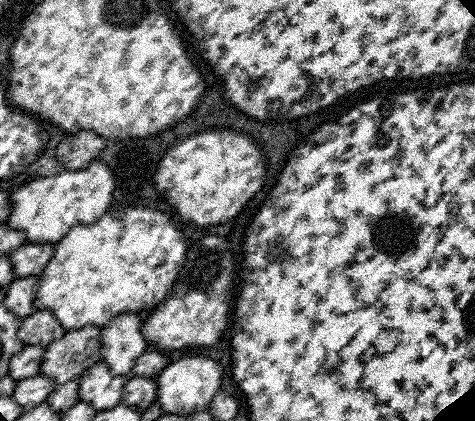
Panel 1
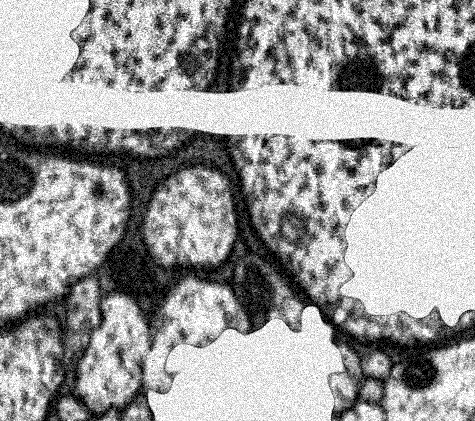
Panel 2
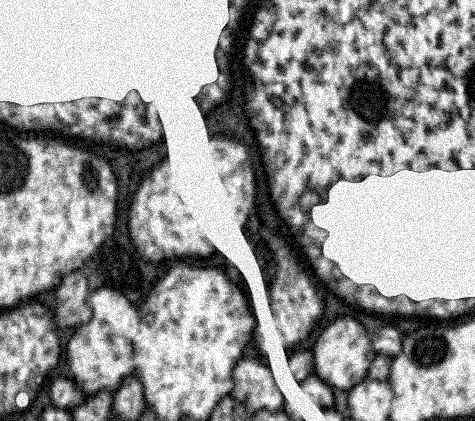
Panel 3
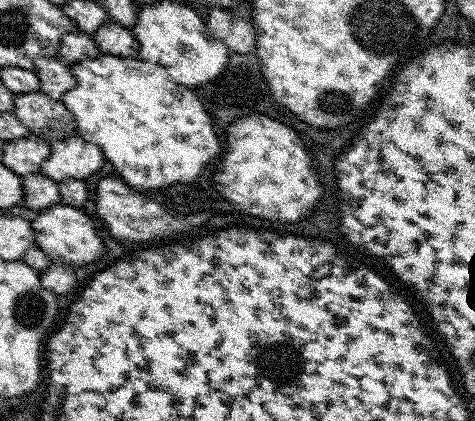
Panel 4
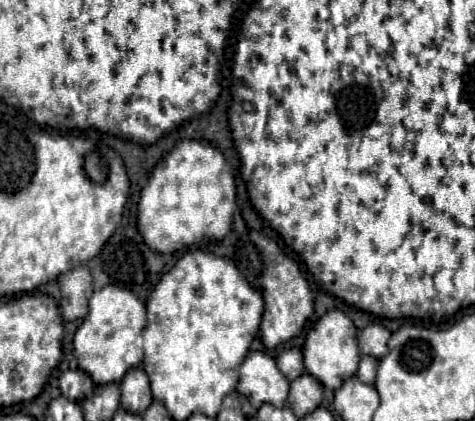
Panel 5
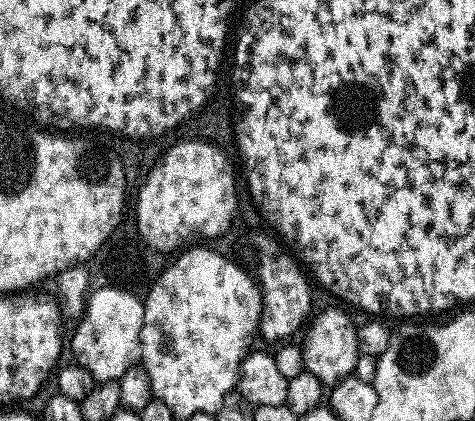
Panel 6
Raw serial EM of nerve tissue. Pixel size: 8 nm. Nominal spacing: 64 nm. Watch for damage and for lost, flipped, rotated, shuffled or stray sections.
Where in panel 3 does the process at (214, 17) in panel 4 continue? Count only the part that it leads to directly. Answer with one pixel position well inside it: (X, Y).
(71, 300)

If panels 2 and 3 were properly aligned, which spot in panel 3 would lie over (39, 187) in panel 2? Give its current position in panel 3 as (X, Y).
(33, 174)

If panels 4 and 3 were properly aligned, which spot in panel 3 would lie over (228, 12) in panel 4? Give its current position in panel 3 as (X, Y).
(54, 310)

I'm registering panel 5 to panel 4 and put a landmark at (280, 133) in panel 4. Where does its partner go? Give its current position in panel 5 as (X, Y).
(149, 206)

